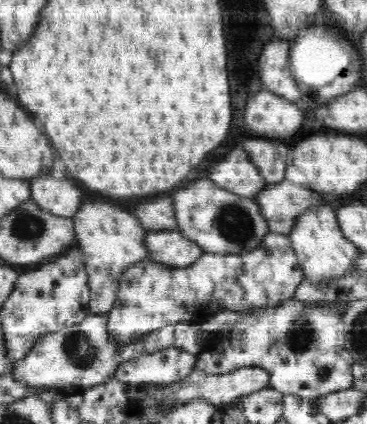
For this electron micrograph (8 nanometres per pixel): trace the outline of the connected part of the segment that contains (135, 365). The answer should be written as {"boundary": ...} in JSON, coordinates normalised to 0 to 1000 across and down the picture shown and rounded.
{"boundary":[[[452,821],[322,863],[311,889],[360,908],[455,908],[493,899],[534,868],[537,837],[485,821]]]}

